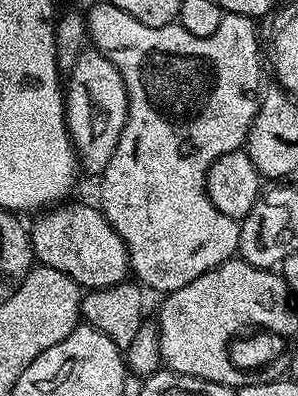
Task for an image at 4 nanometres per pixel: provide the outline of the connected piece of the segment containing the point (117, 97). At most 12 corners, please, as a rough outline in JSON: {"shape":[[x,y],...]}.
{"shape":[[94,46],[65,80],[67,133],[102,174],[127,121],[127,87]]}

